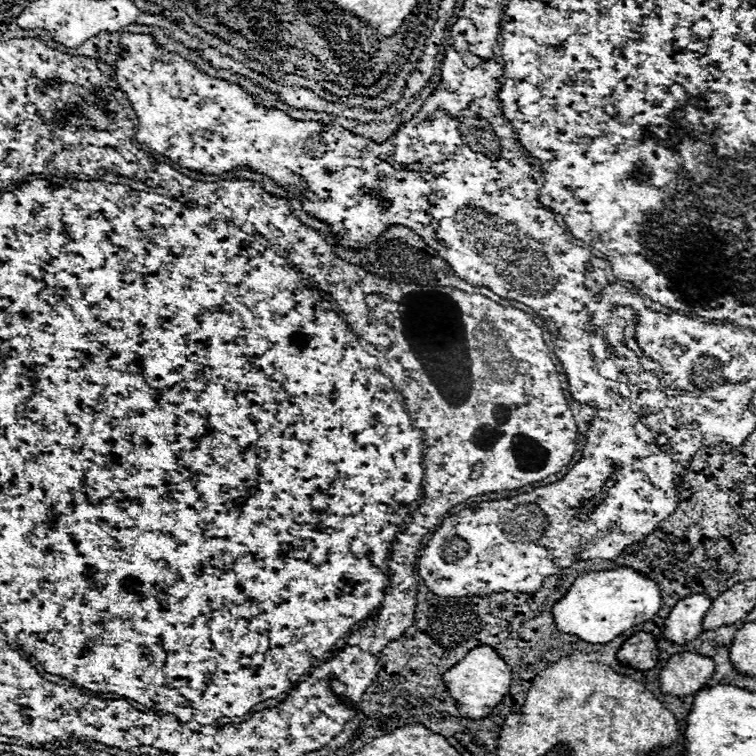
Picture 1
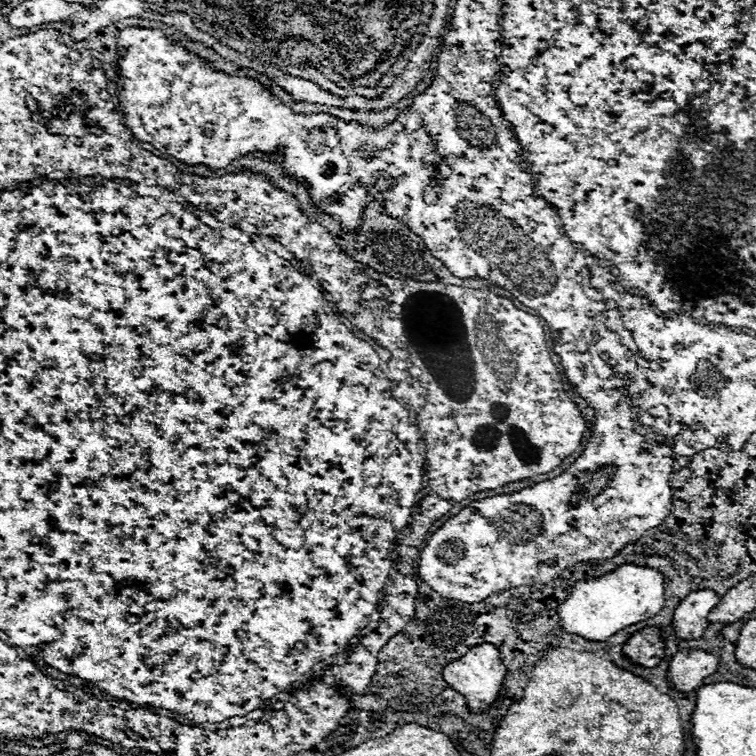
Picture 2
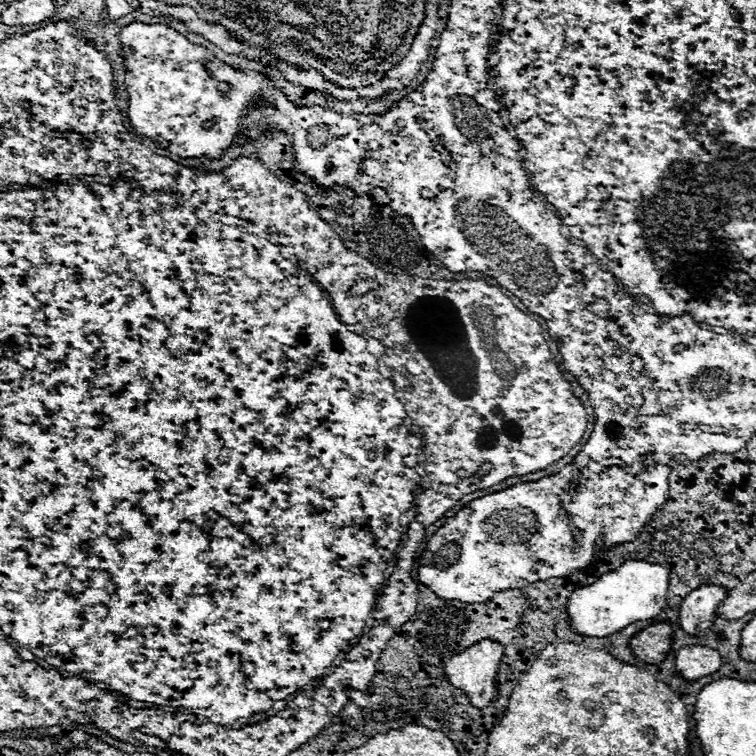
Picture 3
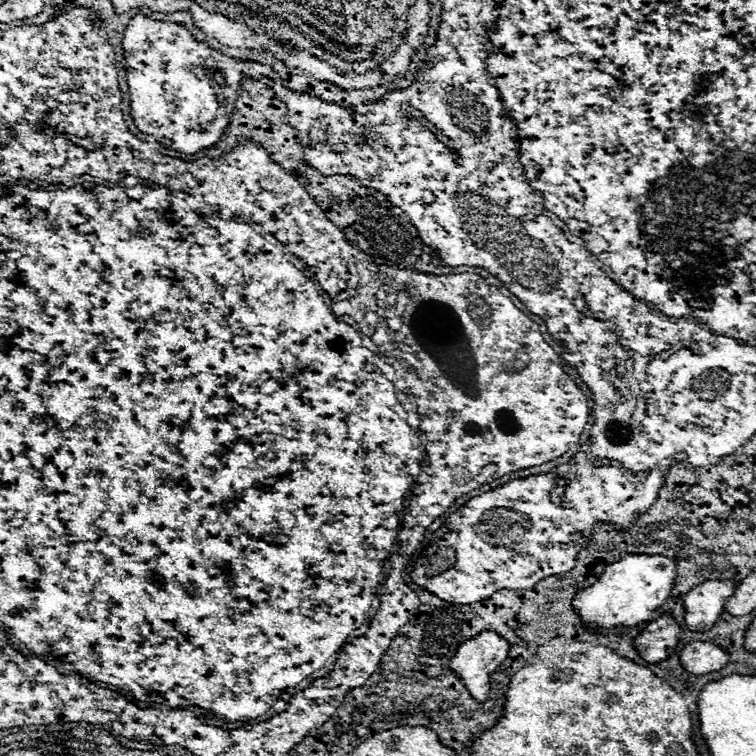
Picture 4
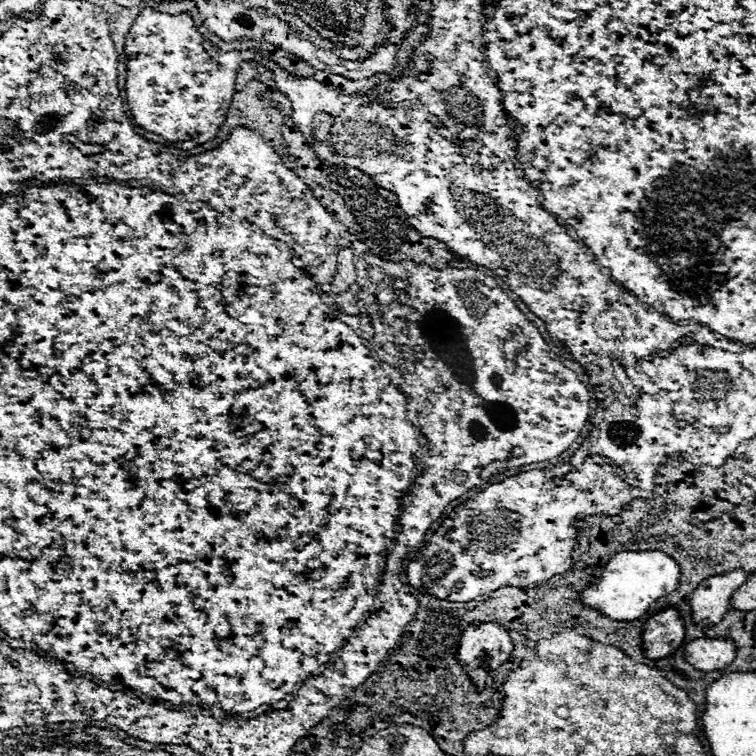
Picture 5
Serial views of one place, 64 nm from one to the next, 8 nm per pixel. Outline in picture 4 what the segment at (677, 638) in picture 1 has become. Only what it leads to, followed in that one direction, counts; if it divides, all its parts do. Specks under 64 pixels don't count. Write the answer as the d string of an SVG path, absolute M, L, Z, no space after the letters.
M708 580L692 588L684 598L686 626L702 632L712 628L724 612L724 600L732 596L736 586L738 582L734 580Z

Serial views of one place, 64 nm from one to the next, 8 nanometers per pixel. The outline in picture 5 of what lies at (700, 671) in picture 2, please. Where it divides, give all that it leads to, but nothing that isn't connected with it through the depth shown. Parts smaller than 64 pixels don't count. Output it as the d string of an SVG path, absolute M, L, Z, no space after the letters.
M698 638L686 646L686 660L704 672L720 670L734 658L736 642L728 638Z

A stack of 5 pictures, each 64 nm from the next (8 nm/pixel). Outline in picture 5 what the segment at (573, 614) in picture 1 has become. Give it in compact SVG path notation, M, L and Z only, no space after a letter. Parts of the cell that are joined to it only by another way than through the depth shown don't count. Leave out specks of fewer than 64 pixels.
M662 550L644 552L618 552L610 558L602 578L582 592L582 600L588 606L596 606L612 620L638 620L650 608L652 602L678 588L680 566Z

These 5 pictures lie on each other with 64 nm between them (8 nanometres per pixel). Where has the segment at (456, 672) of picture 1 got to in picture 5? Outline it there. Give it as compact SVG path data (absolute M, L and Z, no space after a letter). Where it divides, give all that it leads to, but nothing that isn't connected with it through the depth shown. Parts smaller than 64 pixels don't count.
M484 622L484 624L470 624L460 640L458 660L468 668L470 678L482 688L486 680L484 668L478 668L478 658L488 656L490 668L498 668L504 664L514 650L512 638L508 630L498 622Z

